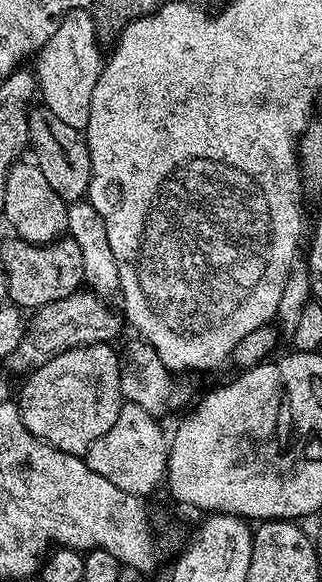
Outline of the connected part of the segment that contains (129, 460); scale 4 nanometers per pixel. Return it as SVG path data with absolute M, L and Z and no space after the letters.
M125 402L121 407L119 417L115 419L111 432L103 432L103 436L99 436L99 440L95 440L95 444L91 444L89 451L84 454L85 463L91 468L91 472L99 472L99 476L111 480L115 488L123 488L123 492L146 496L145 494L151 493L157 485L165 482L165 469L169 463L167 434L161 431L161 426L157 422L160 421L143 408L139 408L139 404Z

